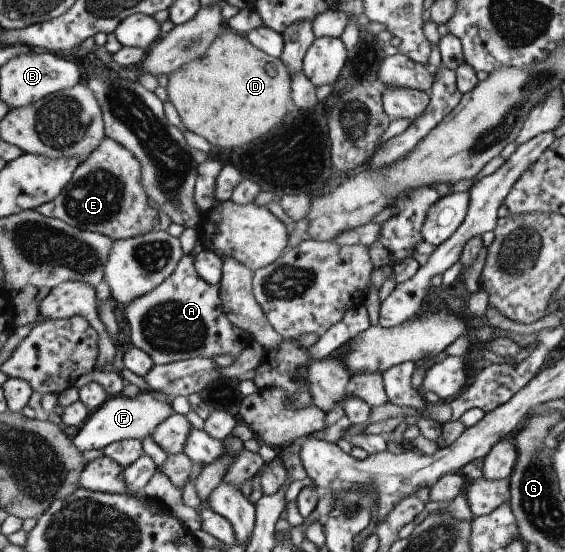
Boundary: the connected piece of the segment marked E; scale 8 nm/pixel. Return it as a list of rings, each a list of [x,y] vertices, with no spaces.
[[[106,136],[102,144],[81,162],[73,180],[60,196],[39,206],[37,211],[47,217],[56,217],[83,231],[94,231],[115,241],[145,235],[158,228],[160,212],[148,204],[141,173],[141,162],[122,143]]]

